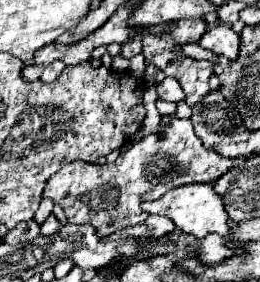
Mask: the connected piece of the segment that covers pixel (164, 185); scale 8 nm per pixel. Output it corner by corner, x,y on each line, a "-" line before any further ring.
162,116
156,134
134,142
132,148
118,156
112,164
90,164
90,162
70,162
58,170
44,186
44,196
52,198
66,212
66,220
72,224
92,224
100,236
108,236
116,230
142,224
148,214
140,208
144,198
162,196
168,188
194,184
194,182
214,182
228,168
240,166
244,158
224,158
214,150
202,146
200,138
194,134
190,120
180,120
176,116

